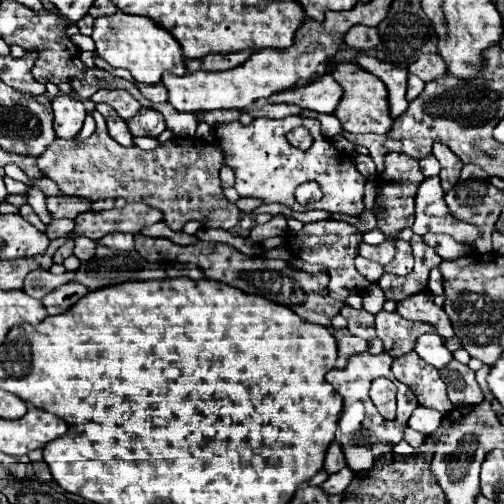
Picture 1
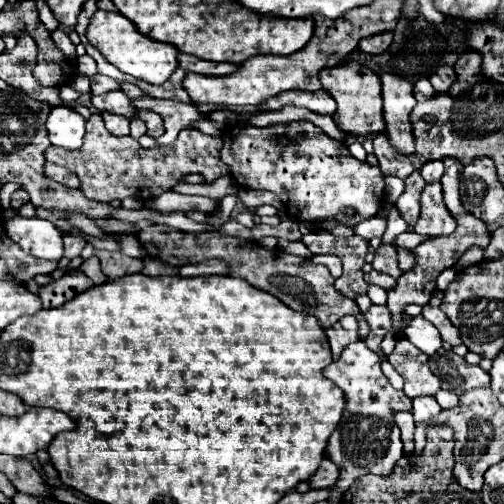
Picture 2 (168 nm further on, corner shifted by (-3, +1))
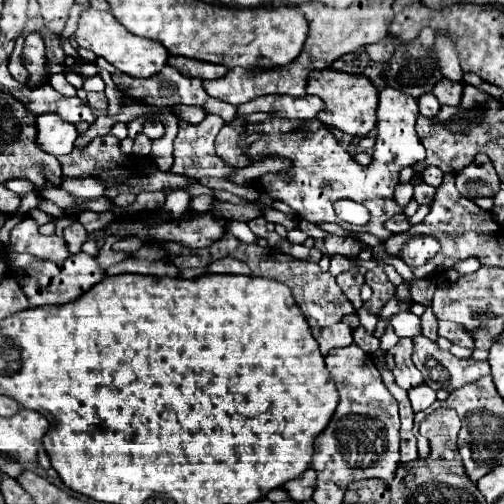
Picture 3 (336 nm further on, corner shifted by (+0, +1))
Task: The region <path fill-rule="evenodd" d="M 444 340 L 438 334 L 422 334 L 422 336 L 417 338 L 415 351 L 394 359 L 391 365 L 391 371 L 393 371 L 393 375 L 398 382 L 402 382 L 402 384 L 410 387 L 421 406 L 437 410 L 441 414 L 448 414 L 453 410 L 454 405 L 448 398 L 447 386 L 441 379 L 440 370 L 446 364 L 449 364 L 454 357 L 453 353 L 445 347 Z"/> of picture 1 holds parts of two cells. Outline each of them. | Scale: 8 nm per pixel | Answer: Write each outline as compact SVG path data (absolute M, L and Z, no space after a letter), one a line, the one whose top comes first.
M422 334L422 336L417 338L414 352L424 362L440 371L454 359L453 353L445 347L444 340L438 334Z
M414 351L394 359L391 371L398 382L410 387L424 408L441 414L453 410L454 405L448 398L447 386L441 379L440 371L424 362Z

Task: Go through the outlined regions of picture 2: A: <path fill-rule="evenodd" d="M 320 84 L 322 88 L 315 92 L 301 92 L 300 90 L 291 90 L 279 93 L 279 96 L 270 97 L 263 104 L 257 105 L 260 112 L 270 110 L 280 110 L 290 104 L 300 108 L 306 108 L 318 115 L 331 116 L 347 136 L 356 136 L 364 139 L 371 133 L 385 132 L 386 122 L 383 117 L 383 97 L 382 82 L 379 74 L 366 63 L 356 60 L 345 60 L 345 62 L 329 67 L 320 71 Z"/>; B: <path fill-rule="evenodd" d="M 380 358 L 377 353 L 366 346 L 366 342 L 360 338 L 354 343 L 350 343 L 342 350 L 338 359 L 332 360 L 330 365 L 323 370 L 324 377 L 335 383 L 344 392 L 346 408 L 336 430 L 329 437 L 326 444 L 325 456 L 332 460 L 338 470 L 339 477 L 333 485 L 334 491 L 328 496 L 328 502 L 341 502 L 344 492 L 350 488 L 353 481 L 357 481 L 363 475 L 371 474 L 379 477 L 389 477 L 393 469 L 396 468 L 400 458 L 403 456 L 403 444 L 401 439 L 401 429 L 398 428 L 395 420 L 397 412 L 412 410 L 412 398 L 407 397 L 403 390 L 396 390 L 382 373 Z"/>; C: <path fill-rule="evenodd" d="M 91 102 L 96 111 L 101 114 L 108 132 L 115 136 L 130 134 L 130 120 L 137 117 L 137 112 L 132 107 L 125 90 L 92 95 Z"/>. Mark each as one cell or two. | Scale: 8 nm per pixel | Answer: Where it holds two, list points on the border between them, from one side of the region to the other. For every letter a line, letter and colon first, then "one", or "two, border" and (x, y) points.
A: two, border (323, 87), (336, 103), (335, 111), (331, 116)
B: one
C: two, border (101, 114), (103, 112), (111, 112), (123, 115), (129, 120)

